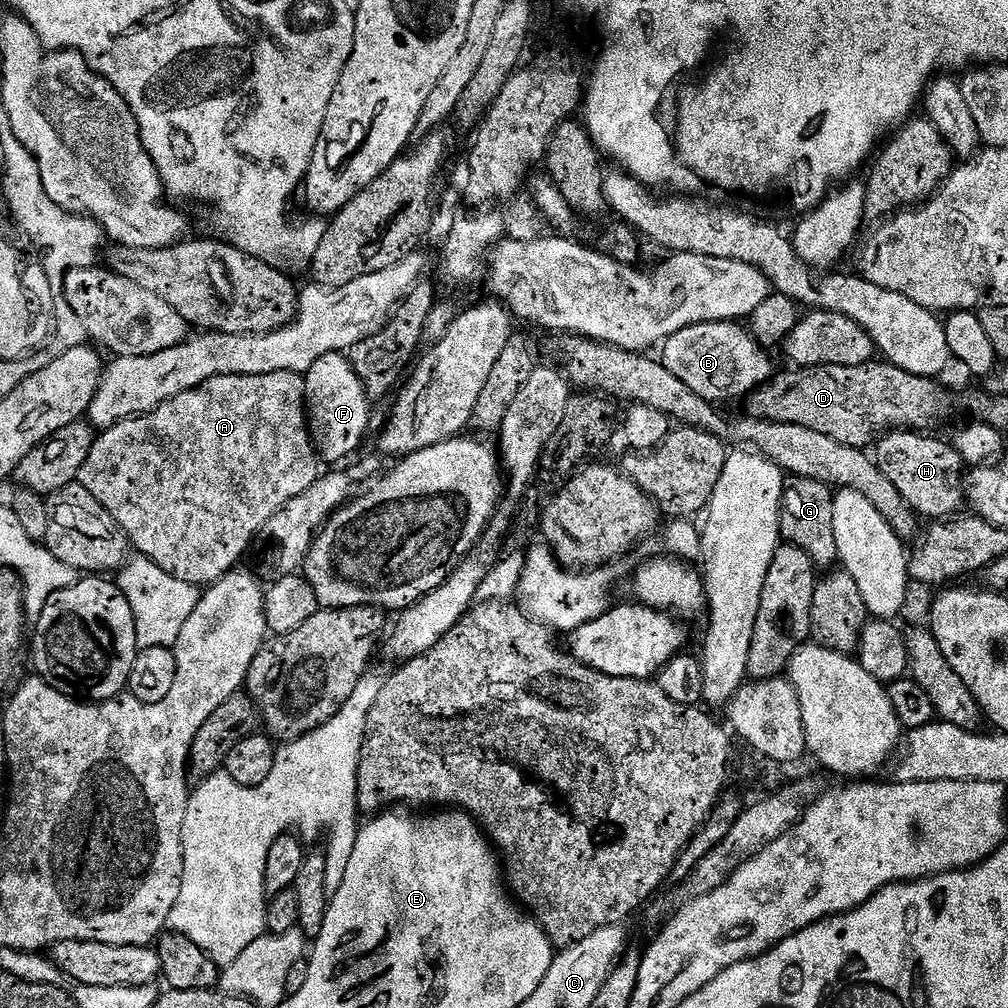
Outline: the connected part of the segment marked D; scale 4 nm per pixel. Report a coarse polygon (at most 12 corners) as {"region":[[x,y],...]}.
{"region":[[887,362],[773,375],[747,415],[867,449],[952,396]]}

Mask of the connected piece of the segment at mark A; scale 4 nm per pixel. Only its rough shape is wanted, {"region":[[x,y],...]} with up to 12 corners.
{"region":[[299,372],[101,431],[79,483],[211,586],[322,475]]}

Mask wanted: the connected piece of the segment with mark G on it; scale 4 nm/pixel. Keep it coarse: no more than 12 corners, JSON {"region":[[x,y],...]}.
{"region":[[785,479],[781,537],[820,570],[839,561],[833,489]]}

